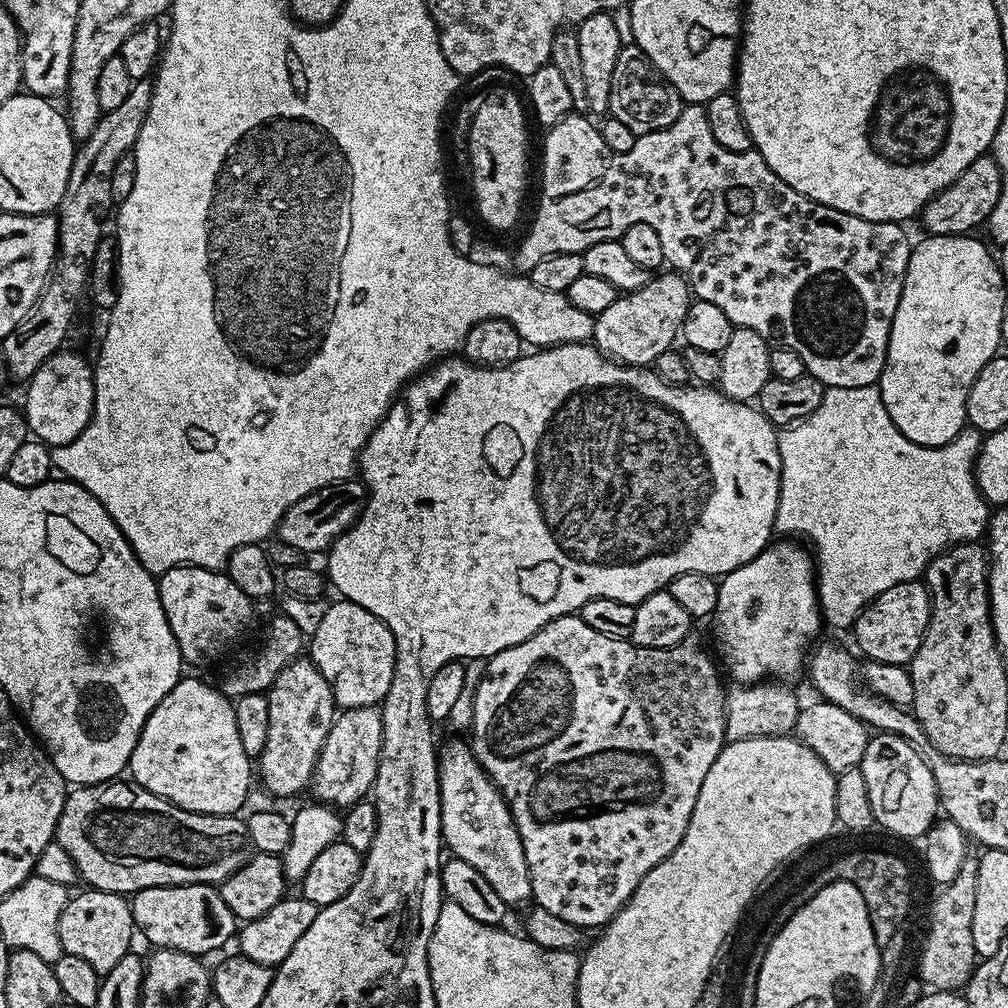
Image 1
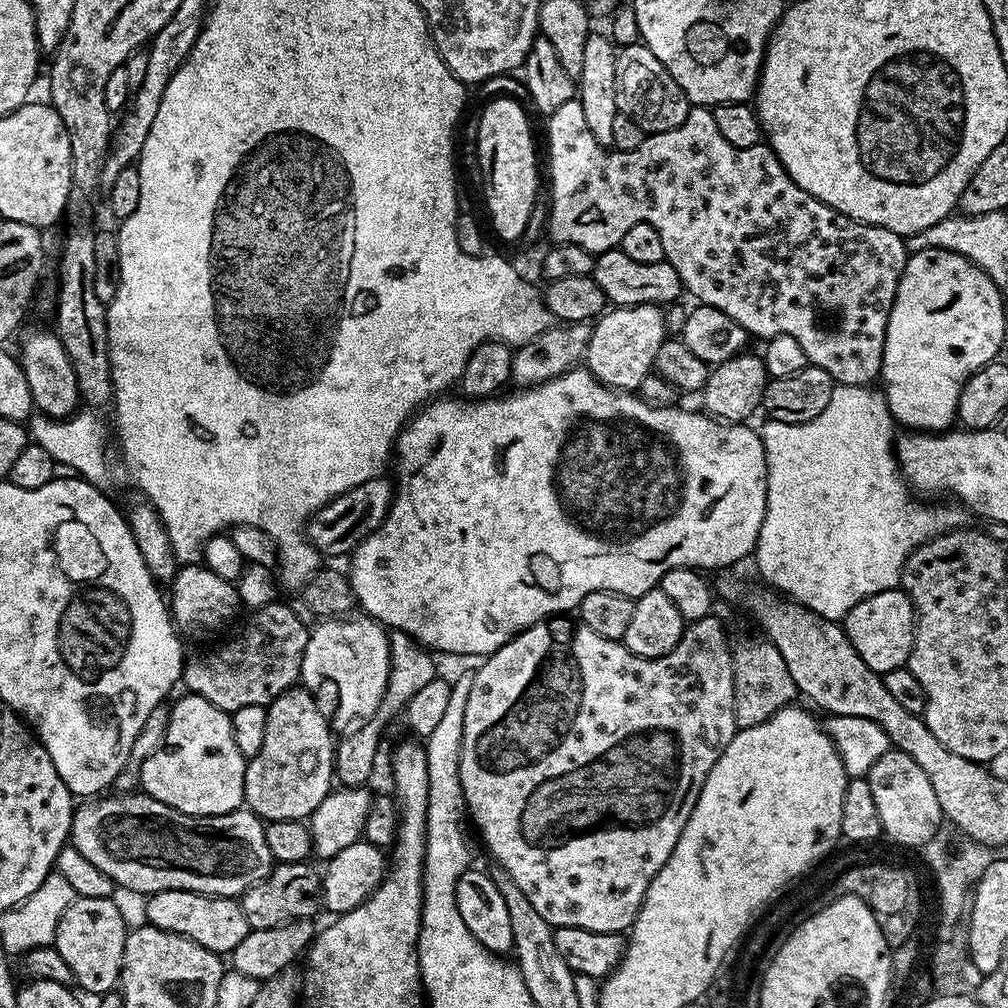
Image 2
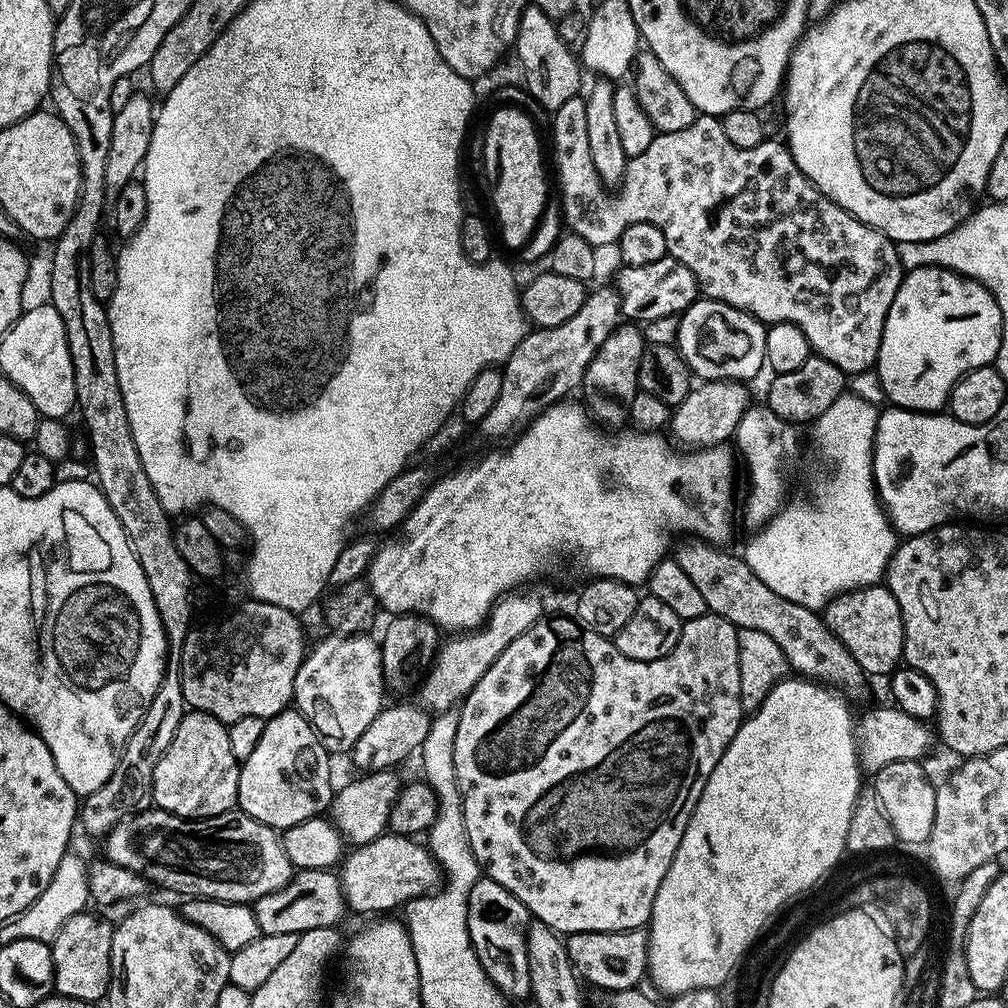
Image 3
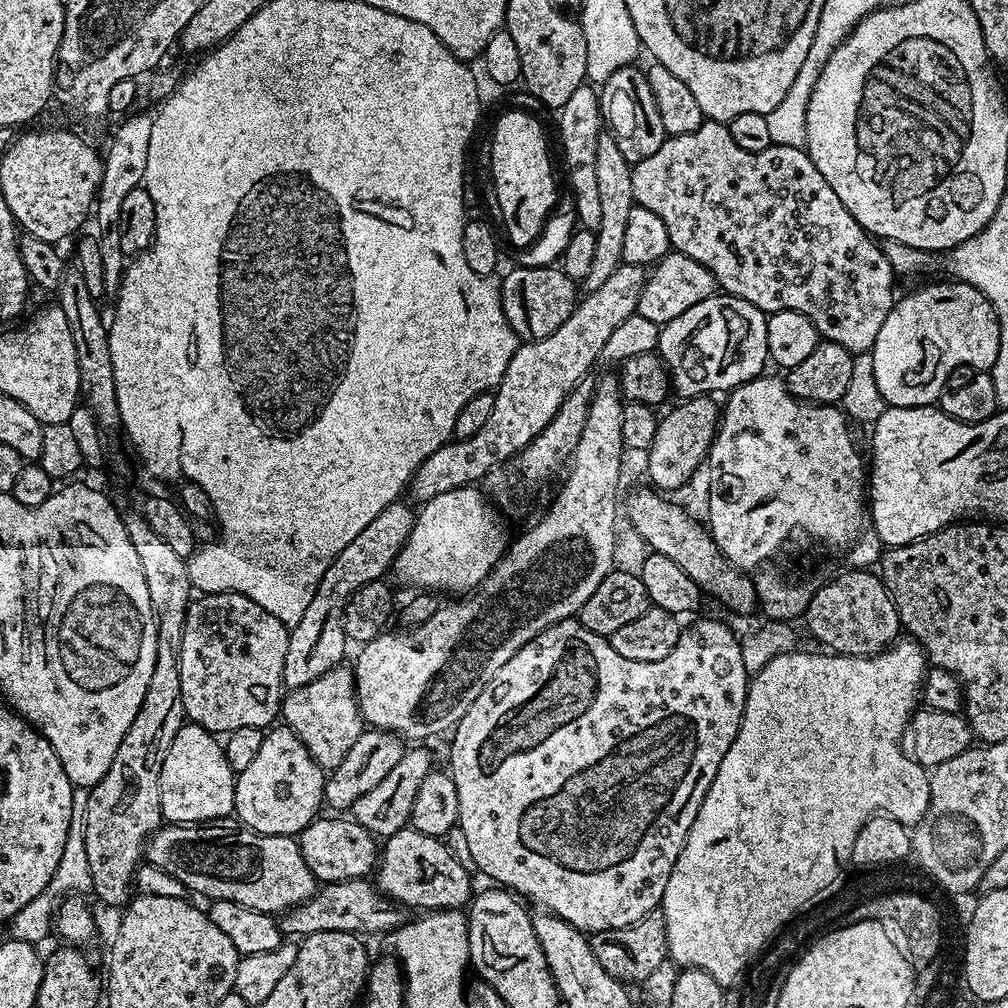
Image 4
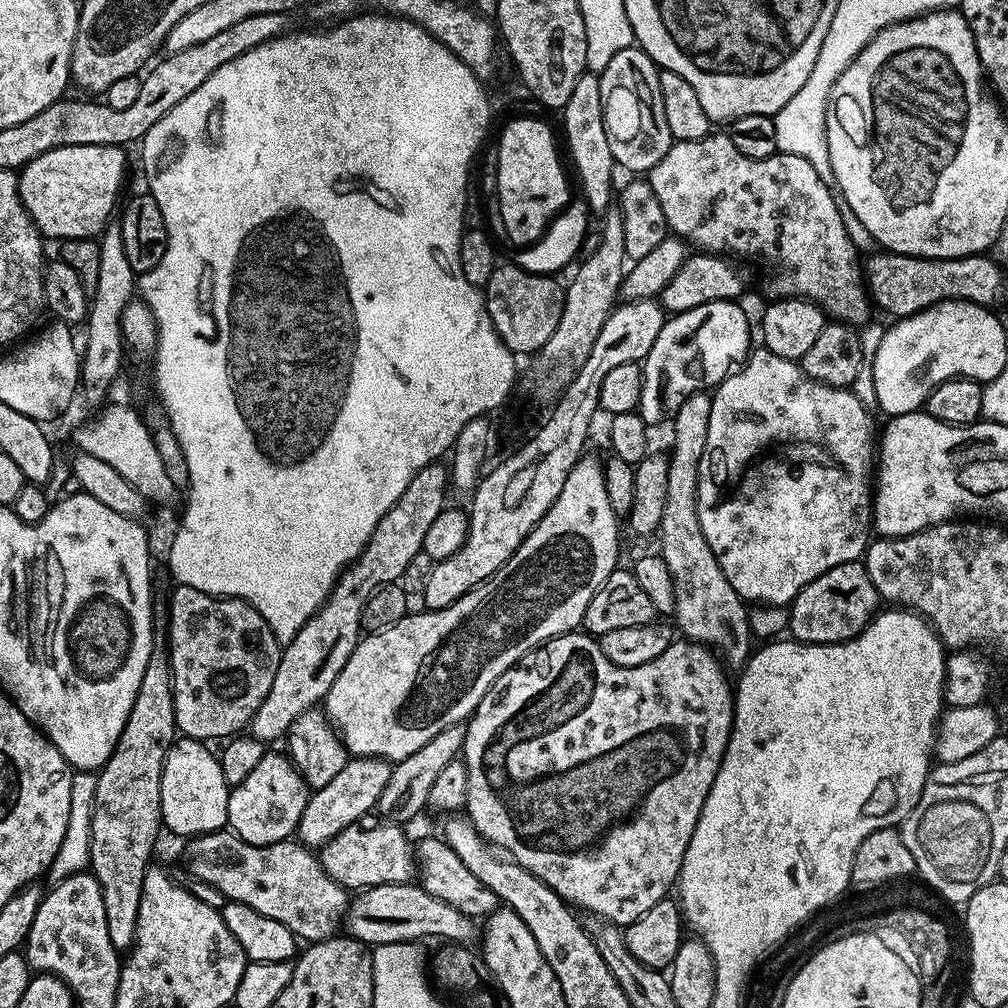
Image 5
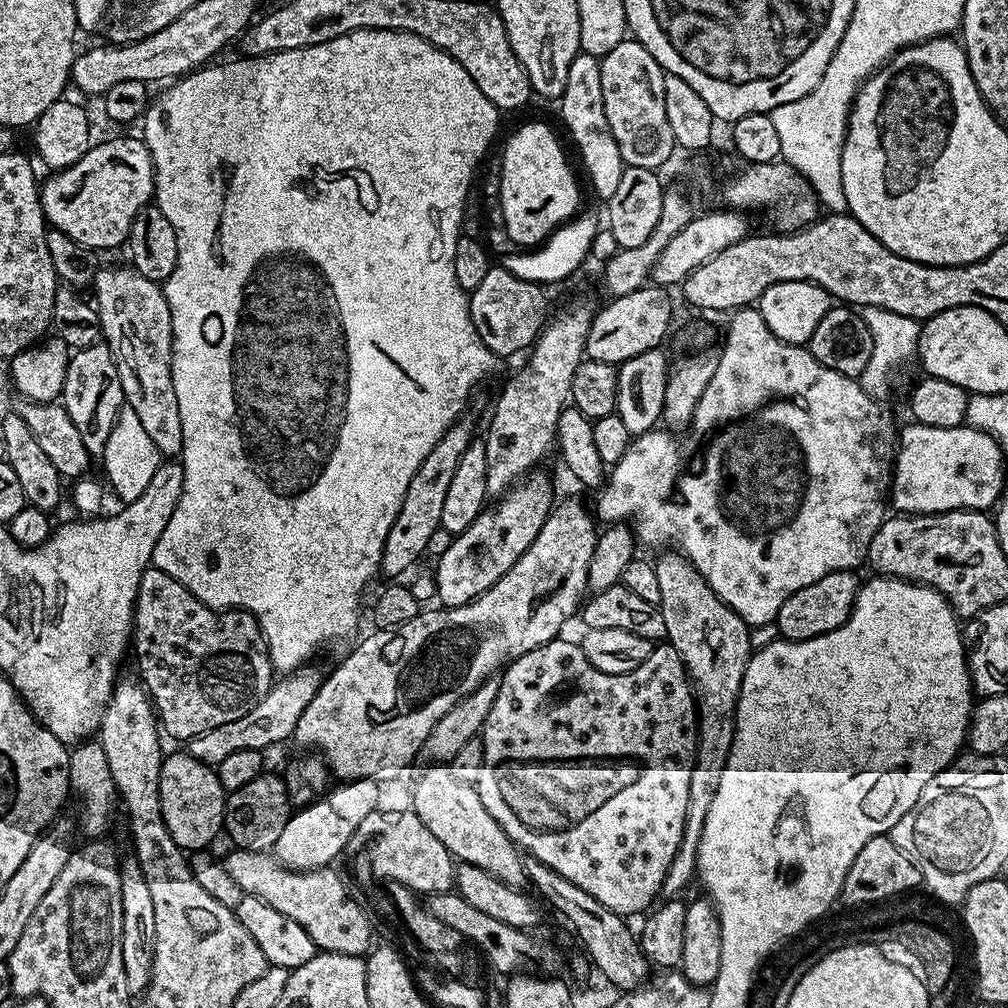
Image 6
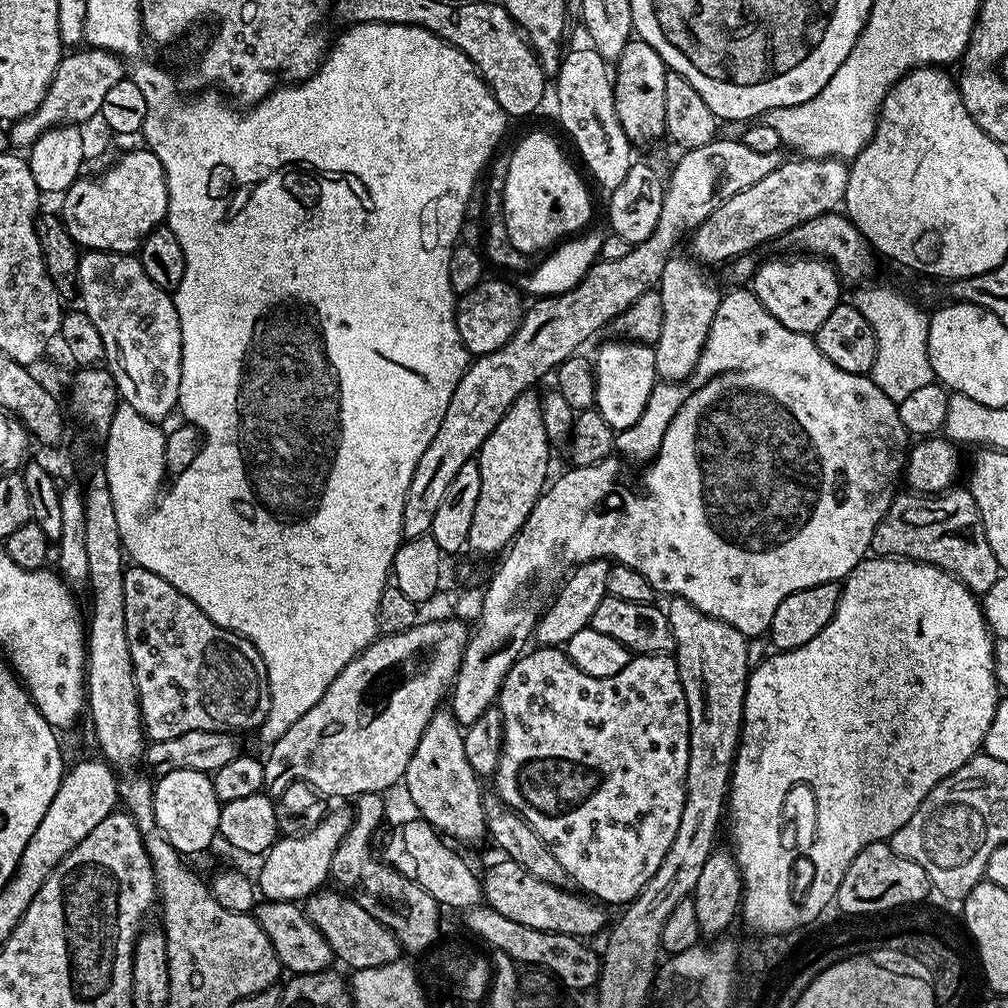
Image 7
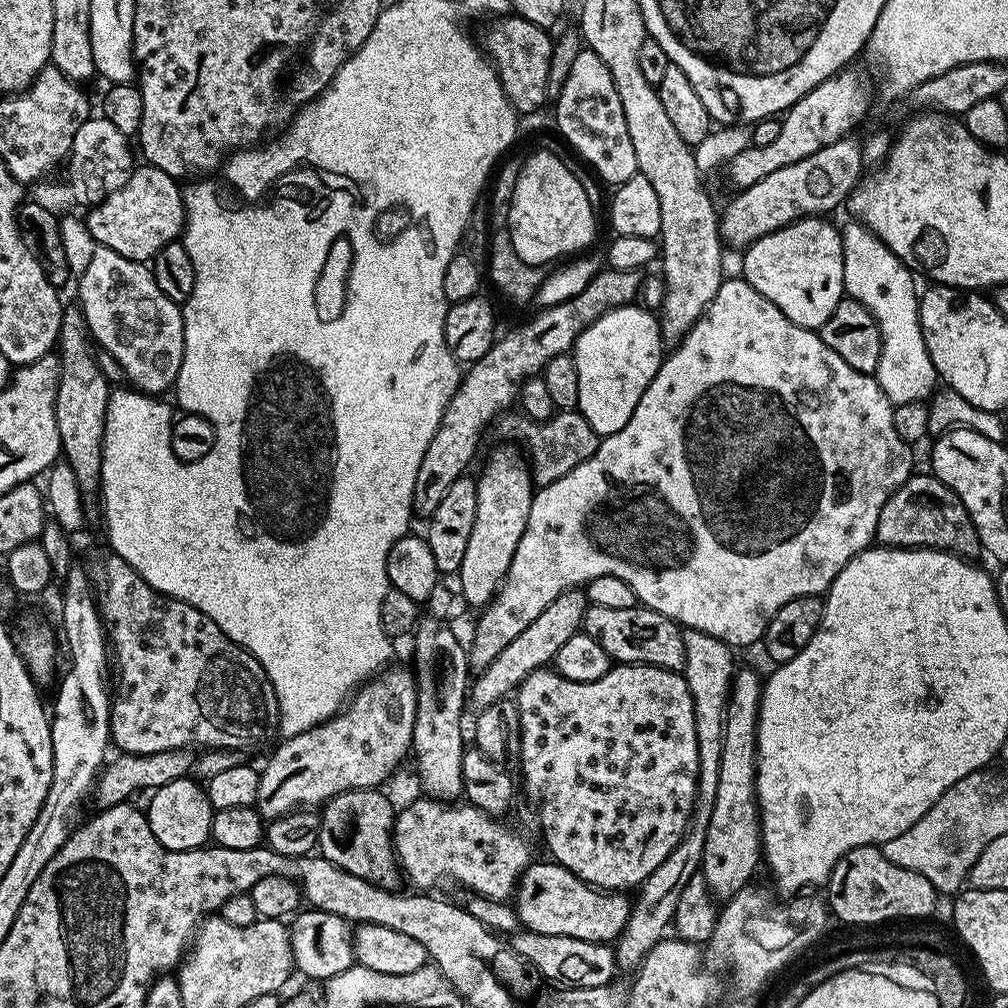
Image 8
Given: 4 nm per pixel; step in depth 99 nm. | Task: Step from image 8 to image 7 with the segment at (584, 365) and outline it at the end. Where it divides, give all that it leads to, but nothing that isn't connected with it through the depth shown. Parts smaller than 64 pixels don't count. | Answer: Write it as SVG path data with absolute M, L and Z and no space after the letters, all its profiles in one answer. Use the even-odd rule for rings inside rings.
M618 342L622 344L604 344L594 356L594 375L596 378L596 411L606 418L606 422L616 432L624 432L638 418L642 418L642 410L646 410L652 389L658 383L655 347L635 342Z

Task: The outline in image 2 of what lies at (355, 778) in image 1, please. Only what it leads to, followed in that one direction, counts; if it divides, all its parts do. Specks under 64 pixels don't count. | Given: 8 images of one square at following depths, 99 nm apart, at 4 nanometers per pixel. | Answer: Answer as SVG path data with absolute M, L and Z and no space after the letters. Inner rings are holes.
M393 629L389 633L388 645L390 646L390 674L388 675L387 688L383 692L382 700L378 704L378 710L372 715L368 721L361 723L359 726L353 727L347 734L339 737L338 743L334 748L334 772L338 777L339 783L344 786L364 786L369 782L368 779L372 776L372 767L376 764L376 751L380 748L380 735L384 732L384 727L391 722L392 718L396 719L408 707L410 698L422 690L422 687L437 677L436 664L433 659L433 653L424 648L423 645L417 643L412 636Z

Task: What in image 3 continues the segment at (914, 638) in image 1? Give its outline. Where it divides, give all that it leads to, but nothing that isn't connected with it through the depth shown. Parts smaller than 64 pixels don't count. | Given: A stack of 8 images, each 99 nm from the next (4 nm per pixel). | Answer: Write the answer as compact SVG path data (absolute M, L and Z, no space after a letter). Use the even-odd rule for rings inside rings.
M887 586L858 588L855 592L844 592L833 596L831 602L822 609L826 626L854 654L854 662L869 677L891 677L901 667L904 658L904 627L898 602Z

